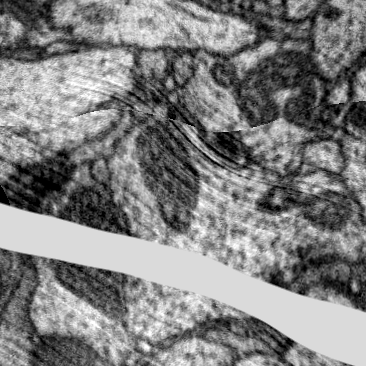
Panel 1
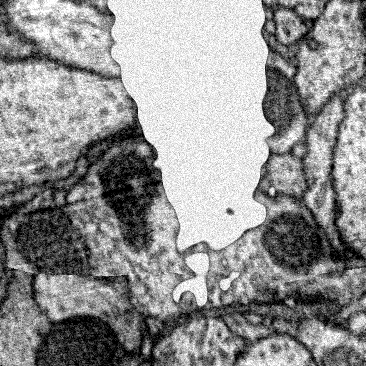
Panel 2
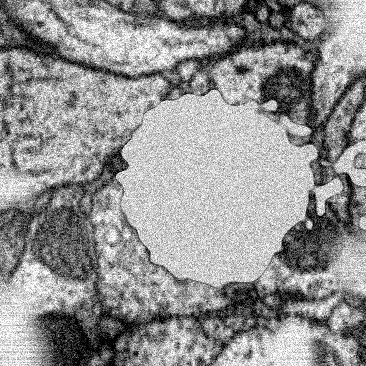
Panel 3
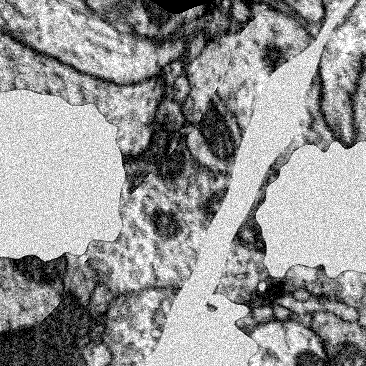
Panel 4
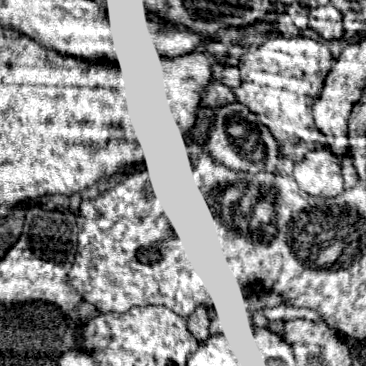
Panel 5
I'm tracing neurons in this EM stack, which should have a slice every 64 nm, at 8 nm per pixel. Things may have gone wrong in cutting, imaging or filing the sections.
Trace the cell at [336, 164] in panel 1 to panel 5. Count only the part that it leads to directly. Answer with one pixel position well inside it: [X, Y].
[321, 178]

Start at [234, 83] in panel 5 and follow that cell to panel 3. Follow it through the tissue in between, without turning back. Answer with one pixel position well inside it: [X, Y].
[201, 84]

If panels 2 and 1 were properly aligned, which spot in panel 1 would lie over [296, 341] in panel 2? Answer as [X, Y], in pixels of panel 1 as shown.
[285, 361]

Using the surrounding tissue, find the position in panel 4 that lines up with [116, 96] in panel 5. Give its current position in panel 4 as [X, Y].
[117, 105]

